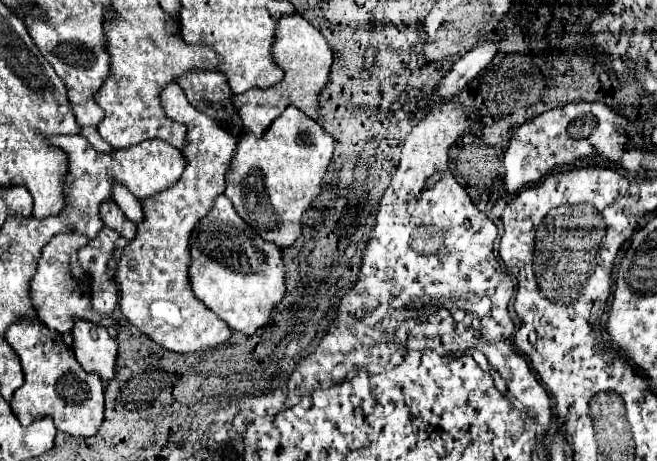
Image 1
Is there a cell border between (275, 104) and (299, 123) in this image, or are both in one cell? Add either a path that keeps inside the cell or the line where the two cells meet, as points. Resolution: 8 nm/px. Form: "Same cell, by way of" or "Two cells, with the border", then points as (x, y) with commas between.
Two cells, with the border (241, 132), (262, 136), (270, 128), (270, 125), (291, 106), (297, 107), (304, 115), (308, 115), (309, 118), (317, 120)

